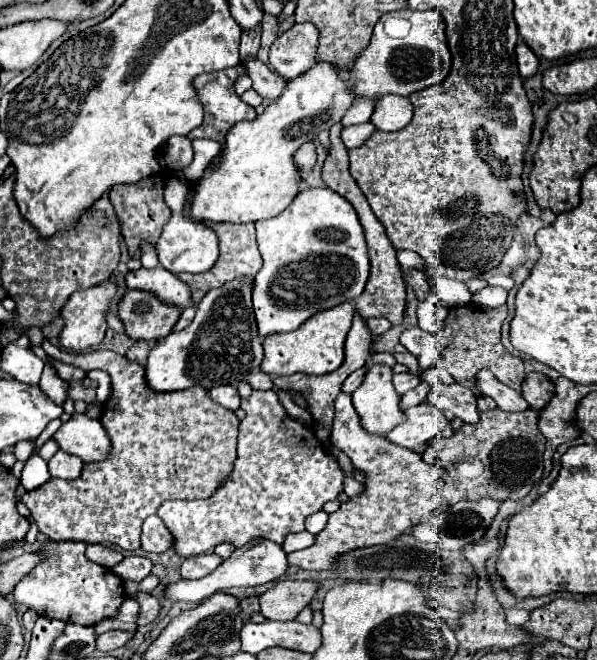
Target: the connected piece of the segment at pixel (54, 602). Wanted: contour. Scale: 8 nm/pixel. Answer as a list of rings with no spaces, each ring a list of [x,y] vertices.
[[[50,541],[38,549],[40,563],[14,587],[14,601],[34,609],[42,617],[66,623],[96,625],[106,617],[114,617],[126,599],[123,581],[110,569],[92,563],[84,555],[84,547],[80,541]]]

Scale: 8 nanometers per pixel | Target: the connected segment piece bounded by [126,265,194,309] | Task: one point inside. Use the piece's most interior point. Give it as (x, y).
(166, 286)

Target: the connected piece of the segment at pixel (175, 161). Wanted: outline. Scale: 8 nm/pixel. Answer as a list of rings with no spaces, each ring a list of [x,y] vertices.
[[[174,135],[166,144],[164,159],[168,168],[184,169],[192,161],[192,143],[188,137]]]

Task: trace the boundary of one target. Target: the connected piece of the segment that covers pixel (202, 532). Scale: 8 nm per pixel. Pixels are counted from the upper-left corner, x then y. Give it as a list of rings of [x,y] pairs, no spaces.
[[[270,389],[270,391],[252,391],[250,397],[242,399],[242,409],[246,411],[246,417],[244,417],[244,419],[240,421],[240,425],[238,425],[238,455],[236,455],[236,463],[234,463],[234,469],[232,469],[232,473],[228,475],[228,479],[226,479],[226,481],[216,489],[216,493],[210,495],[208,499],[200,499],[200,501],[164,501],[164,503],[158,507],[158,511],[156,511],[156,515],[164,521],[164,525],[166,525],[166,527],[170,529],[170,533],[174,535],[172,549],[174,549],[176,555],[180,555],[180,557],[194,557],[194,555],[206,553],[206,551],[214,549],[216,545],[220,545],[220,543],[232,543],[234,547],[244,547],[244,545],[246,545],[248,541],[252,541],[252,539],[270,539],[270,541],[282,545],[284,539],[286,539],[286,535],[304,531],[304,519],[306,519],[308,515],[320,511],[326,501],[338,499],[338,495],[340,495],[342,489],[344,489],[346,473],[342,471],[342,467],[336,463],[336,459],[334,459],[330,453],[326,453],[324,445],[316,439],[314,431],[310,431],[310,429],[312,429],[310,425],[304,425],[304,423],[292,419],[292,417],[286,413],[286,409],[282,407],[282,403],[278,401],[278,393],[276,393],[276,391],[272,391],[272,389]]]

